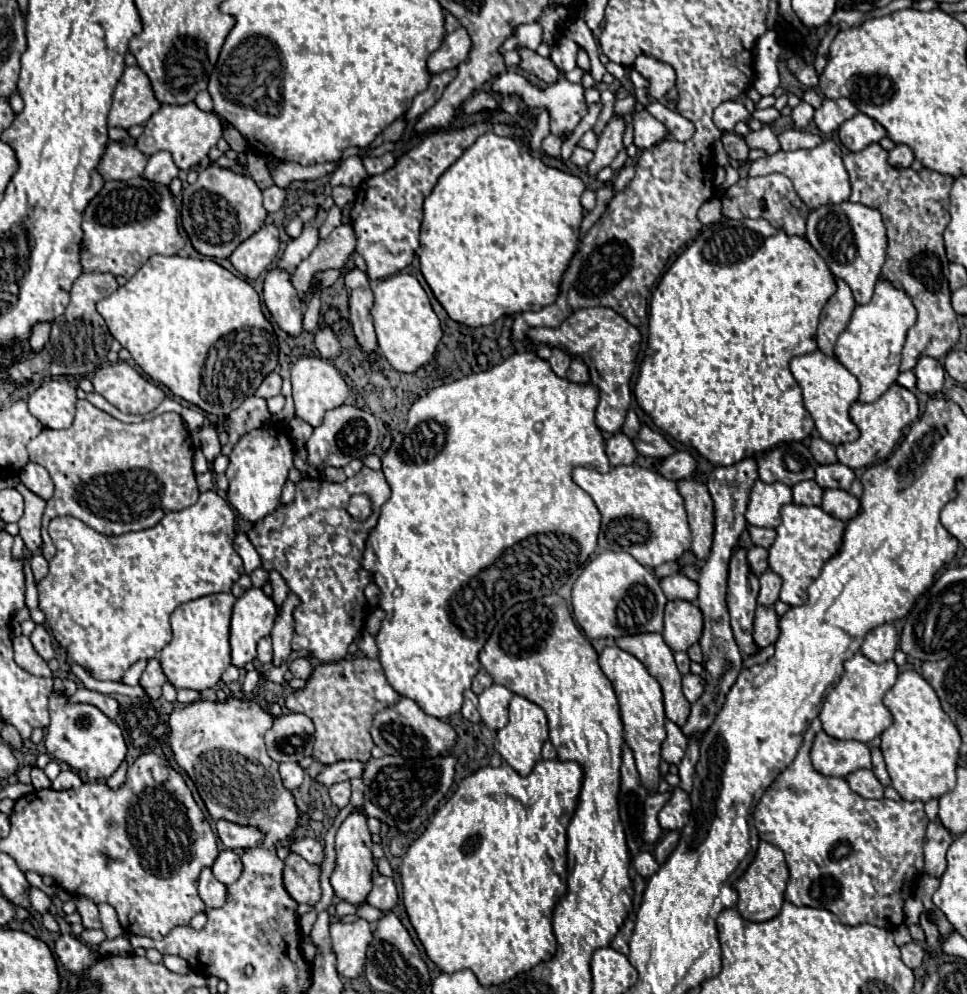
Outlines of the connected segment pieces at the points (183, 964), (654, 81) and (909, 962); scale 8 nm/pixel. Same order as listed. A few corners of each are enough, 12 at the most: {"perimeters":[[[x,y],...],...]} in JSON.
{"perimeters":[[[164,955],[163,964],[181,975],[191,971],[187,961],[179,956]],[[641,53],[633,69],[657,99],[675,87],[671,65]],[[915,941],[901,947],[901,959],[911,969],[923,963],[925,951]]]}

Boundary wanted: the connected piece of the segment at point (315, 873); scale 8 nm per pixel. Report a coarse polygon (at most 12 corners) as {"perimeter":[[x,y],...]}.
{"perimeter":[[289,853],[283,887],[313,907],[321,897],[319,865]]}

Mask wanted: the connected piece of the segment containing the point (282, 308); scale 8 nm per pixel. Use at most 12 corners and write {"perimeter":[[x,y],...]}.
{"perimeter":[[267,271],[263,301],[291,337],[301,333],[301,301],[289,277]]}

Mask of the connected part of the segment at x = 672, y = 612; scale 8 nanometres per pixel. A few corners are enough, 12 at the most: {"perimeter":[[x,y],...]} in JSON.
{"perimeter":[[667,601],[663,639],[687,651],[703,631],[701,609]]}

